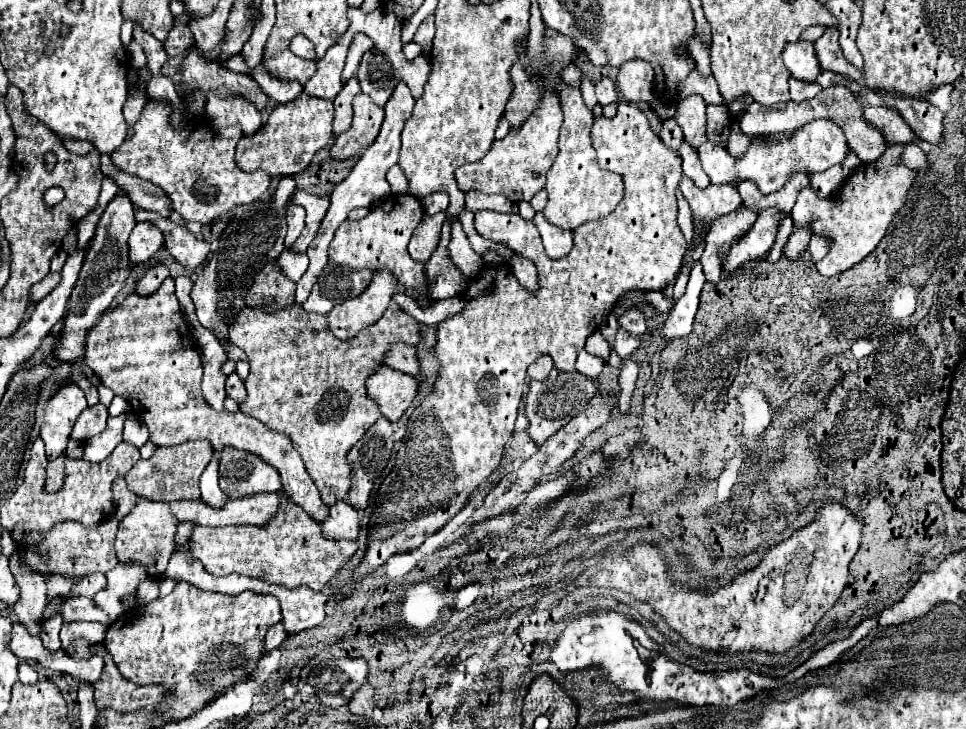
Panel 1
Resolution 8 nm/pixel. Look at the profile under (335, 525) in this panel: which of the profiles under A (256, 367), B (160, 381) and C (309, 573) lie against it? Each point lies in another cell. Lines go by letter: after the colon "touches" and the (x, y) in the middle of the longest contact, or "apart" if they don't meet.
A: touches (335, 502)
B: touches (326, 516)
C: touches (332, 538)

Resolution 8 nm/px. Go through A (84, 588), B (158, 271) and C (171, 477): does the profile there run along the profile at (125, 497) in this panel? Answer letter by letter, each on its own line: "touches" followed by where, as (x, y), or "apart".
A: apart
B: apart
C: touches (129, 488)

